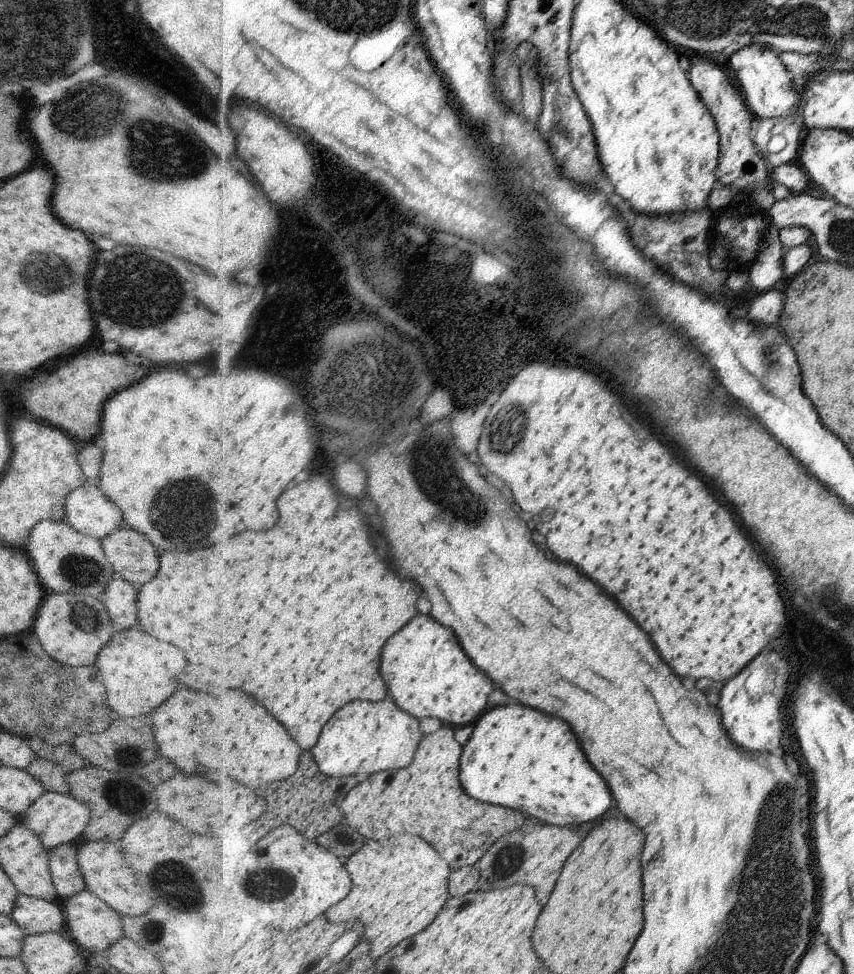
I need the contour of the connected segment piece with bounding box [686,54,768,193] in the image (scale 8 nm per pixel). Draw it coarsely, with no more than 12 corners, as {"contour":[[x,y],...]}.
{"contour":[[686,61],[720,133],[719,181],[762,190],[752,114],[718,64]]}

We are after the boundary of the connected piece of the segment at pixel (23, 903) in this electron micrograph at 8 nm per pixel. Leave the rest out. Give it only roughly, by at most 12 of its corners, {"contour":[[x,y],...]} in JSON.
{"contour":[[18,895],[9,916],[25,936],[65,932],[56,904]]}

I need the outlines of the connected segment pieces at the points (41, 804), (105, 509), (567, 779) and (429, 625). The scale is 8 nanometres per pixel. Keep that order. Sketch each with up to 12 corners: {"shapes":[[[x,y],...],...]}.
{"shapes":[[[45,792],[23,825],[47,851],[78,838],[90,809],[69,794]],[[98,484],[66,497],[62,521],[101,540],[124,526]],[[560,718],[473,726],[470,798],[577,829],[612,806]],[[424,614],[389,640],[390,696],[420,719],[472,724],[492,680]]]}

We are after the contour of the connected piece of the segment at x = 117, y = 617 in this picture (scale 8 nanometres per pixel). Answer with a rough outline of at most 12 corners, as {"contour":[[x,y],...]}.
{"contour":[[114,577],[98,600],[114,629],[137,626],[141,585]]}

